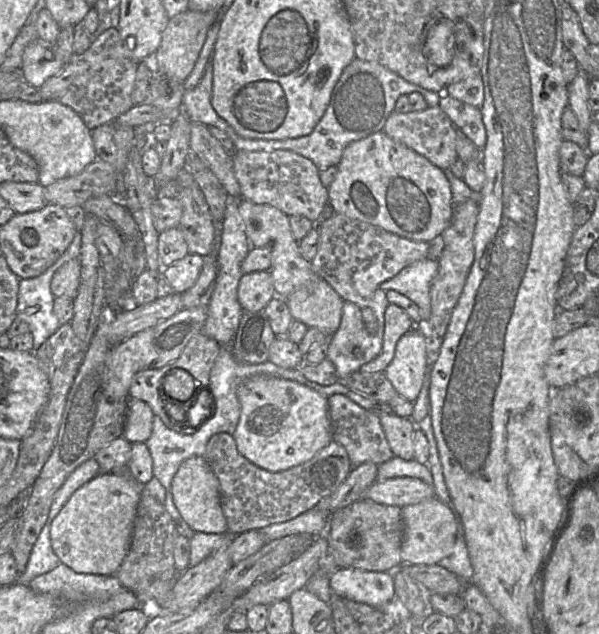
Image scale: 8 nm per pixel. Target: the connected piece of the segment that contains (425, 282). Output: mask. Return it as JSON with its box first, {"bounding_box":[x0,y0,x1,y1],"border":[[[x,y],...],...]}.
{"bounding_box":[379,258,438,324],"border":[[[425,258],[403,268],[397,275],[382,282],[379,288],[395,290],[412,300],[425,324],[431,315],[430,287],[437,271],[438,261]]]}

